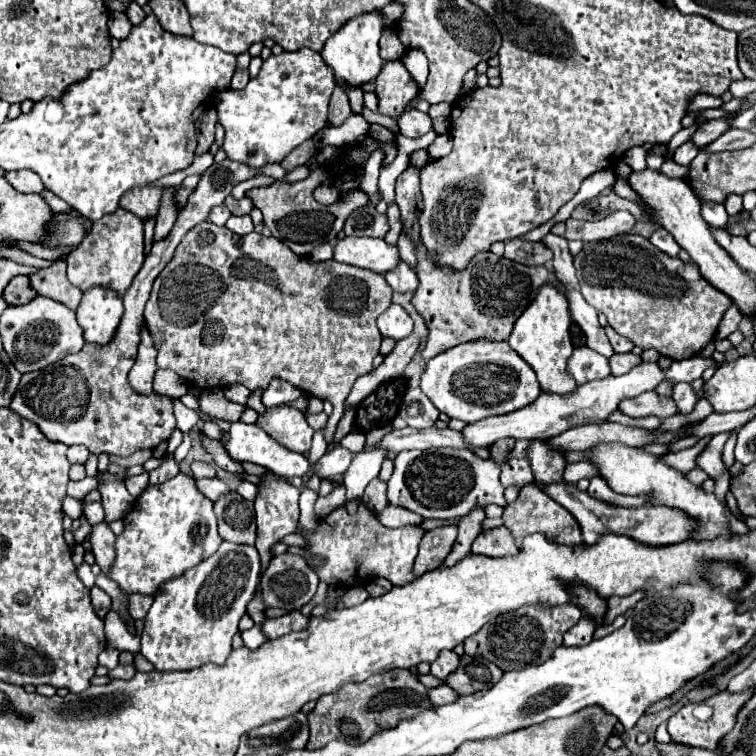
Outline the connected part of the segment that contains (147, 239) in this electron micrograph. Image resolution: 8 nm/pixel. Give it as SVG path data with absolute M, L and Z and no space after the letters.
M149 218L144 221L144 254L145 256L149 254L151 246L153 245L153 235L154 235L154 226L155 218Z

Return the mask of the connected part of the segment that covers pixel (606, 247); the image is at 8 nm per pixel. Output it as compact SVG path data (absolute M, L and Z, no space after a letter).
M637 234L587 242L575 256L583 298L607 316L607 322L635 346L655 348L671 360L697 356L717 334L717 326L733 300L707 282L695 262L673 258Z

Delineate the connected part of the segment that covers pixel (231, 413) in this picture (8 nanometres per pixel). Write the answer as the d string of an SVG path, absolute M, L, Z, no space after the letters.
M203 390L201 396L199 396L199 410L205 412L207 416L211 418L217 418L217 420L225 420L225 422L237 422L241 412L243 412L245 406L241 404L235 404L231 400L227 400L223 396L223 390Z

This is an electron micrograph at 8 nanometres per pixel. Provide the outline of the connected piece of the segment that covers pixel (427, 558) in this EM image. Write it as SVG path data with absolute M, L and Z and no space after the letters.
M457 526L429 530L427 536L423 536L423 544L419 544L419 554L413 566L413 576L421 576L429 570L439 568L443 560L447 558L447 554L451 552L455 540L457 540Z

